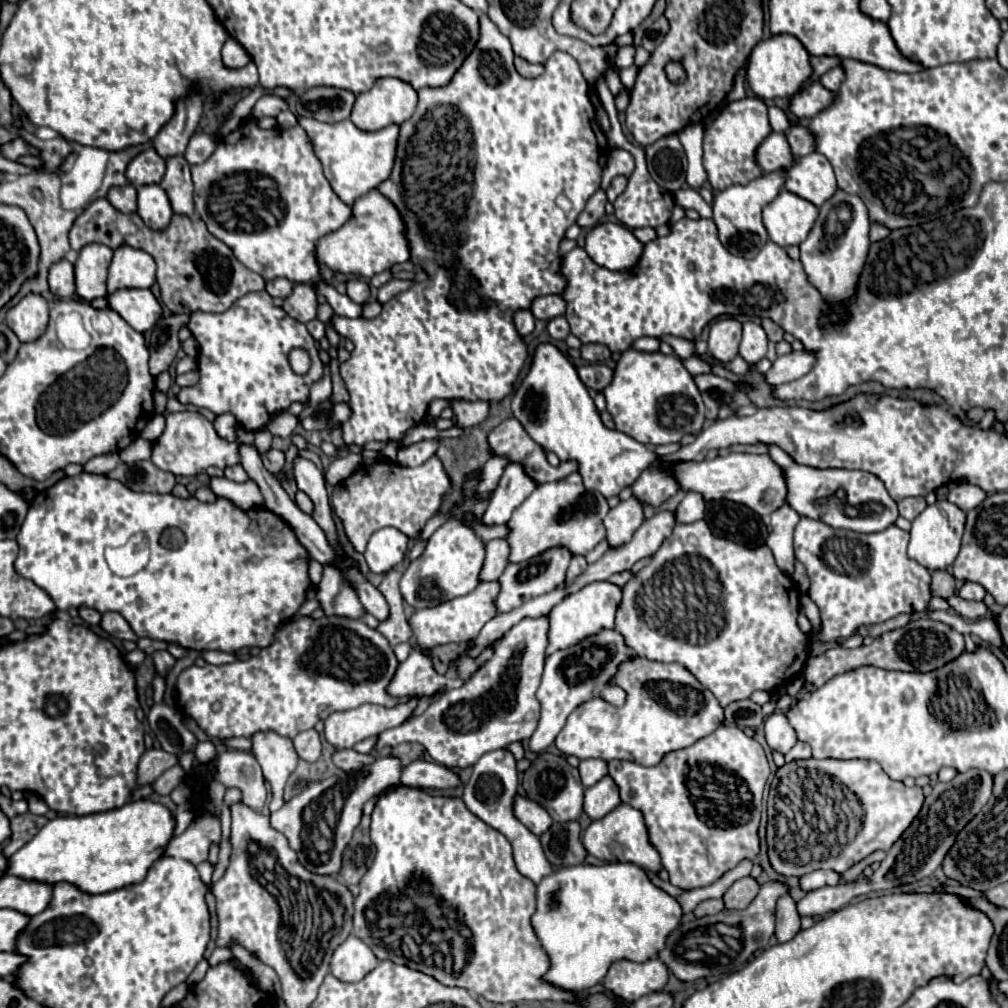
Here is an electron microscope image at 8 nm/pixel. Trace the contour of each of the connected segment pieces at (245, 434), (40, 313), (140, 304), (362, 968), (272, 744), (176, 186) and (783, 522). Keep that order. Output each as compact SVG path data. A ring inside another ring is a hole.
M183 411L183 413L171 413L165 417L167 419L167 427L163 431L163 435L153 443L153 457L151 461L163 469L163 471L169 471L173 475L199 475L199 473L205 473L209 467L219 467L219 469L225 469L225 467L233 467L233 465L239 465L241 463L241 457L237 455L237 451L241 449L241 443L253 443L253 431L245 431L245 429L239 429L237 435L235 435L235 441L227 441L223 437L217 435L215 427L211 421L207 421L201 413L191 413L191 411ZM187 419L197 419L201 423L201 439L187 439L187 437L181 437L181 427L185 425Z
M29 293L19 305L9 309L7 327L19 337L21 343L39 339L49 321L49 305L41 295Z
M119 289L107 297L113 311L117 311L135 331L145 333L161 319L163 307L151 289Z
M349 935L333 953L331 973L341 981L361 981L379 965L373 951L355 935Z
M273 731L267 733L255 733L251 737L253 741L253 755L263 767L265 779L273 785L273 799L269 809L277 811L283 807L283 787L289 779L289 775L297 767L297 753L293 749L293 743Z
M175 155L167 159L167 171L159 185L165 189L171 201L171 207L177 215L195 217L193 183L191 183L191 173L189 173L189 163L185 161L183 155Z
M779 507L771 513L771 551L775 555L777 567L787 575L795 571L795 555L793 555L793 529L799 521L799 515L791 507Z

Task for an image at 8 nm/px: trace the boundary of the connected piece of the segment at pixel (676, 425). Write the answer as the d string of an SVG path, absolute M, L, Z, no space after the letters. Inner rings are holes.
M627 349L615 367L613 383L603 389L603 395L607 399L607 411L613 417L615 429L645 445L679 443L687 433L697 435L705 421L701 393L691 373L675 355Z

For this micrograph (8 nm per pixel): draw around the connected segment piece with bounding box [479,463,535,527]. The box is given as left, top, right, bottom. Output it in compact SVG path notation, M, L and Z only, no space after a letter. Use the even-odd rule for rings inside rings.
M509 463L505 467L505 473L497 485L497 489L491 493L489 505L485 513L481 515L481 525L501 525L511 519L511 513L515 507L519 507L535 489L535 481L529 479L521 465Z

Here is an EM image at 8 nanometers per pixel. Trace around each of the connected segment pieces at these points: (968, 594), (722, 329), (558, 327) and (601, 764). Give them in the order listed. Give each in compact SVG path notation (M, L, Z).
M967 581L967 583L959 589L959 597L961 597L961 599L969 599L969 601L983 601L985 589L983 589L979 583Z
M719 319L711 323L711 333L709 333L709 353L721 361L727 363L737 355L741 341L741 323L737 319Z
M555 317L549 321L549 327L547 327L549 335L557 341L563 341L567 335L569 335L569 323L565 317Z
M585 759L579 765L579 773L583 787L591 787L607 775L607 763L603 759Z

